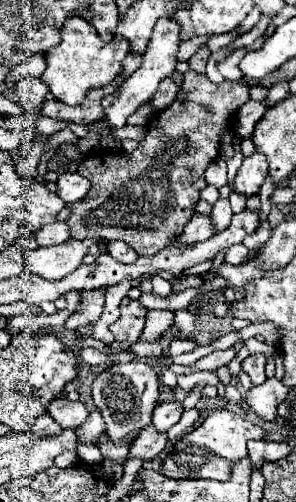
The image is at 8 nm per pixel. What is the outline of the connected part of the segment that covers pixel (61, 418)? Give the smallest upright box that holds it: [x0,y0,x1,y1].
[48,398,88,430]

